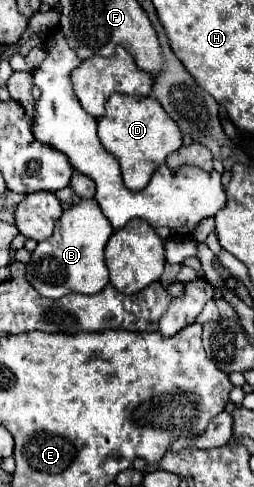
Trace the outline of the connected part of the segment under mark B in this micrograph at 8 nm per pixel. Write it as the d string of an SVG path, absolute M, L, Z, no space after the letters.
M79 200L63 210L51 238L37 244L31 262L27 264L27 280L41 296L61 298L67 294L97 294L109 282L105 266L105 244L113 234L111 222L103 216L95 200Z

